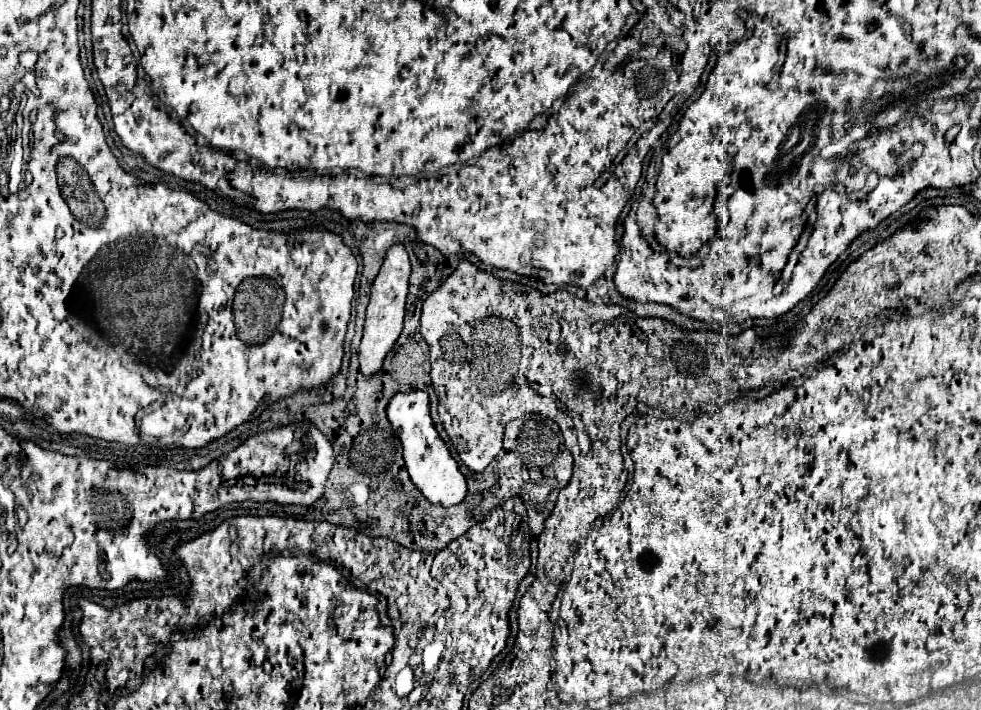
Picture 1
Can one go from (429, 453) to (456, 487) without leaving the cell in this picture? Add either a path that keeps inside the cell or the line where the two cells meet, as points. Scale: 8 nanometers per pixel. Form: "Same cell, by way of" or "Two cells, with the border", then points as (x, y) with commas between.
Same cell, by way of (436, 475)

